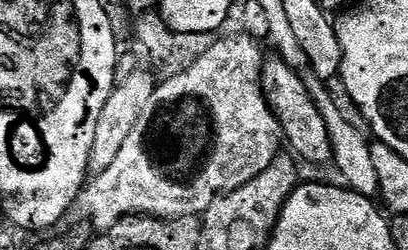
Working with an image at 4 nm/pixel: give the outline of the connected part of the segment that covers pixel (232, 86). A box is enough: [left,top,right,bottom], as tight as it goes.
[77,35,285,231]

